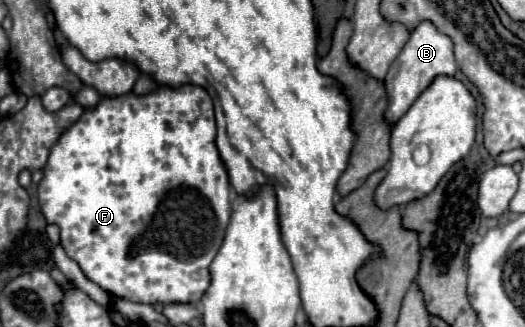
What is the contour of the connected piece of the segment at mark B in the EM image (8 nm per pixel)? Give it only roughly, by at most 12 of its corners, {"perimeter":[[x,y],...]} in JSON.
{"perimeter":[[422,20],[384,78],[398,122],[438,74],[454,76],[454,42]]}

